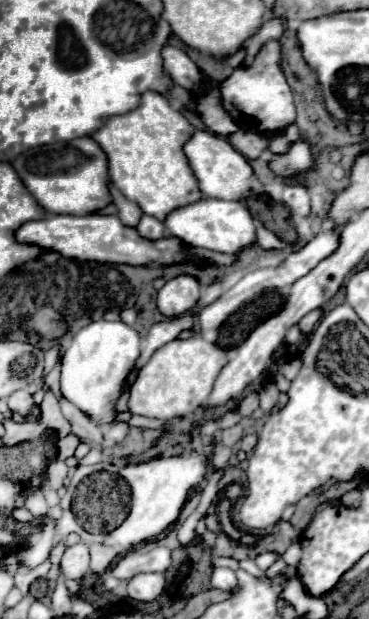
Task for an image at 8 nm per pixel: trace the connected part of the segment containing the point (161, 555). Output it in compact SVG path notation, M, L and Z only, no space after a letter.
M152 547L148 551L130 551L126 557L120 559L120 563L112 571L122 571L122 581L132 579L138 573L156 571L166 573L172 565L172 551L168 547Z

